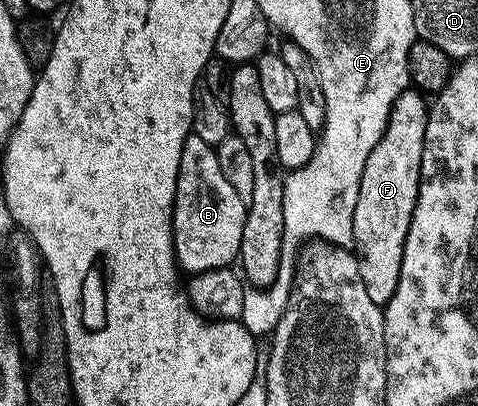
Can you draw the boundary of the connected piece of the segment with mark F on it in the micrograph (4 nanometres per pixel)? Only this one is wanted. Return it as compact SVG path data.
M410 87L395 99L391 115L379 143L367 155L359 183L359 199L355 199L353 244L359 271L367 287L371 303L385 306L399 287L399 271L403 263L403 247L421 182L423 143L427 131L430 106L416 88Z

